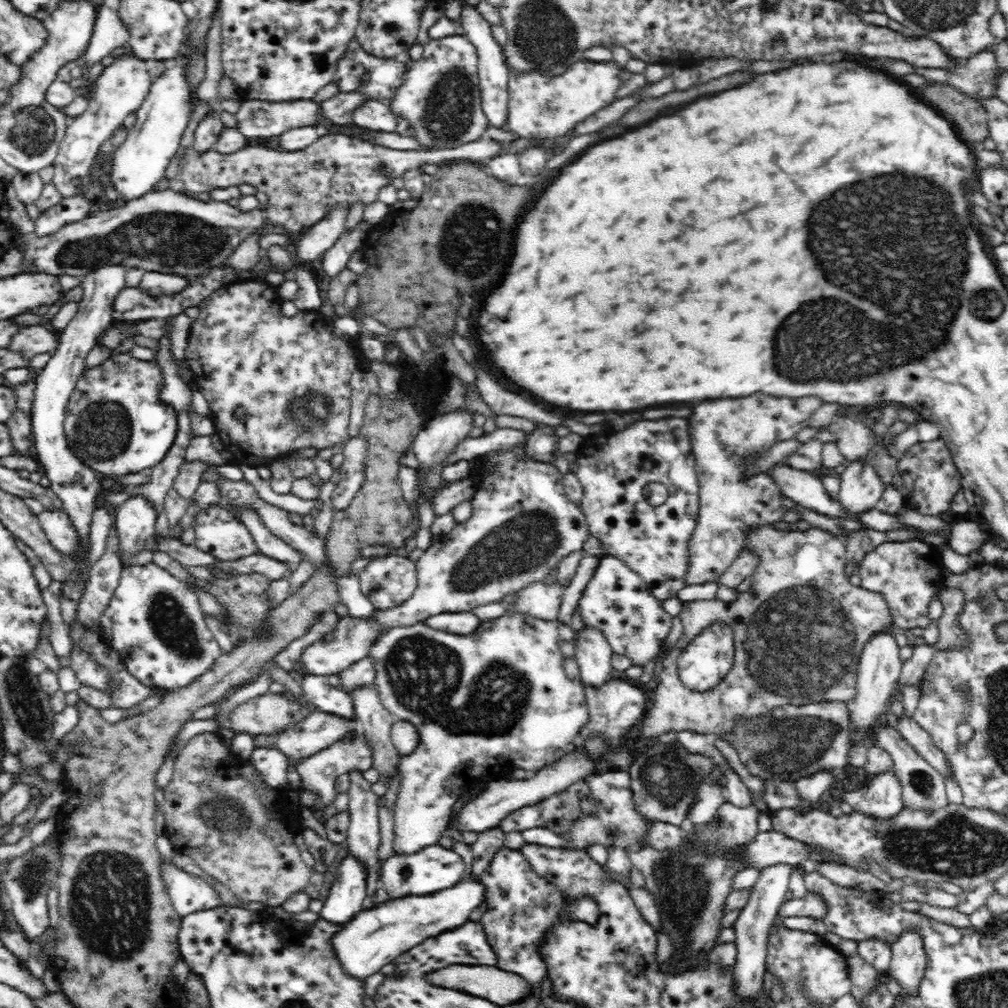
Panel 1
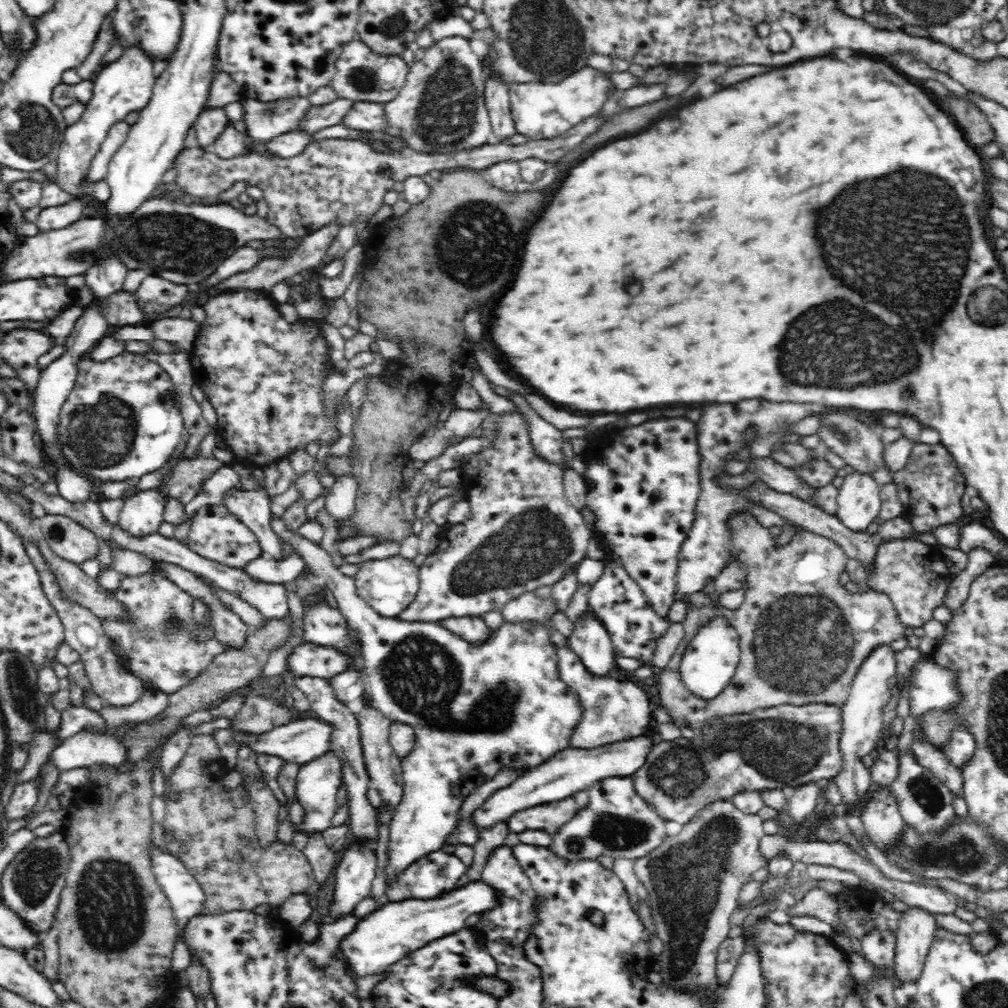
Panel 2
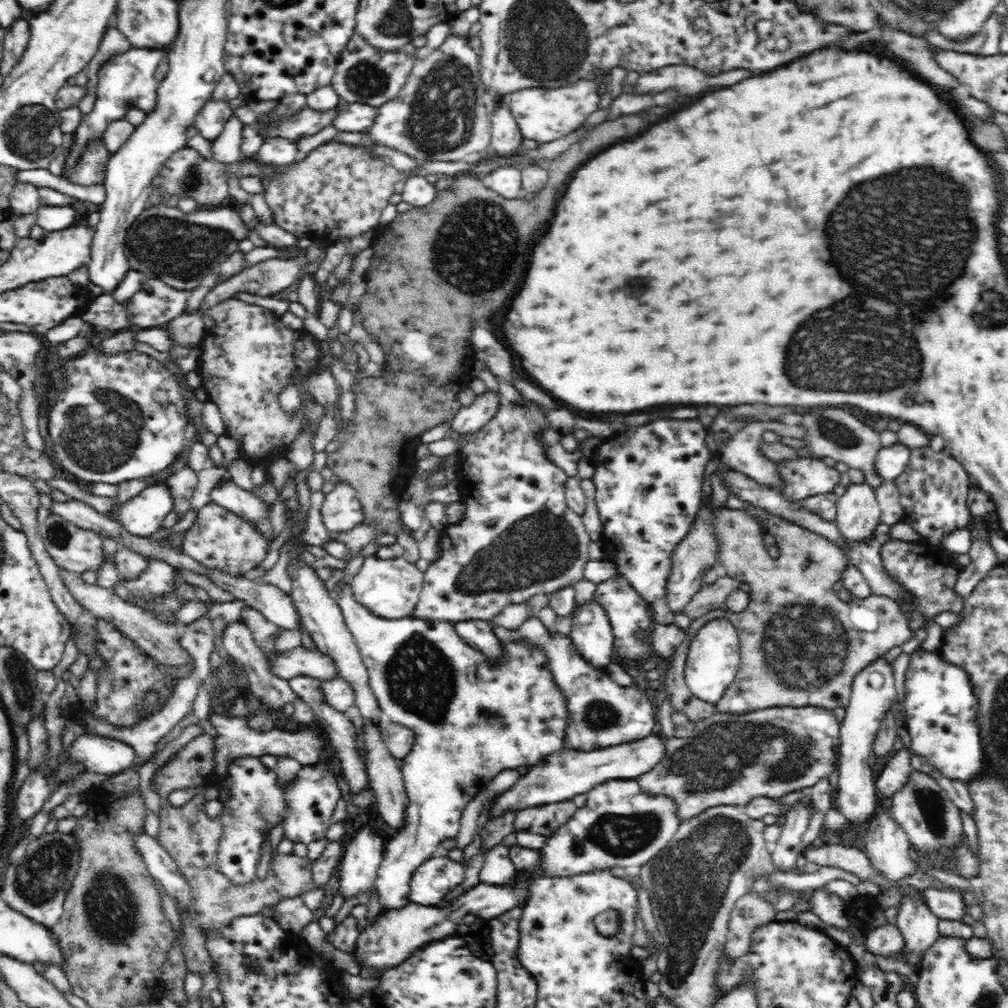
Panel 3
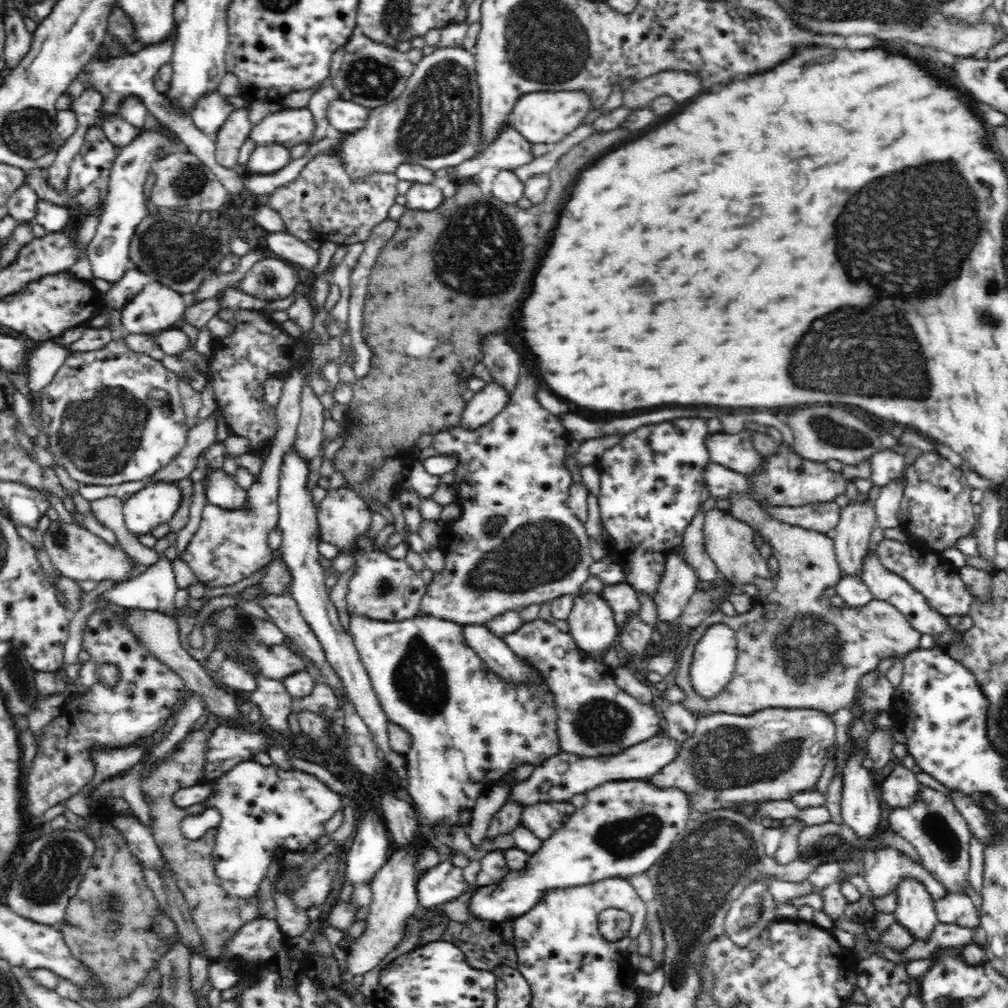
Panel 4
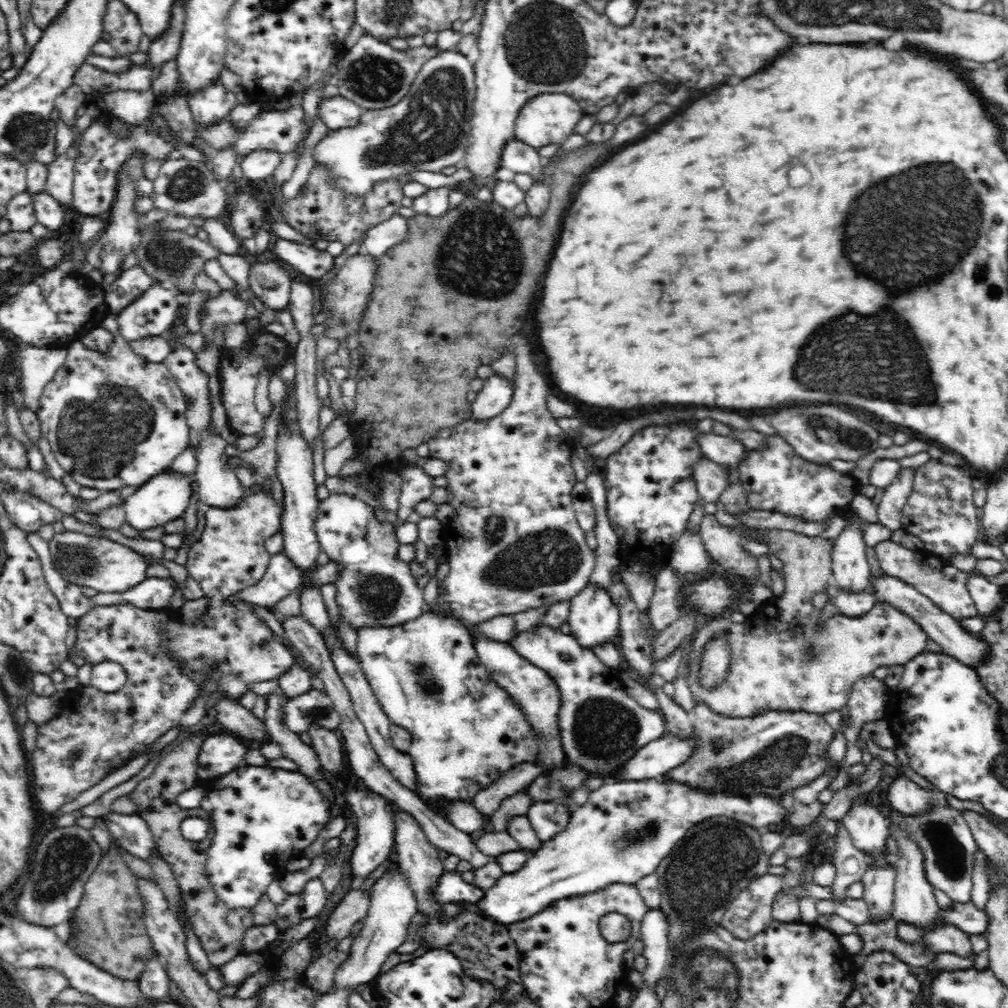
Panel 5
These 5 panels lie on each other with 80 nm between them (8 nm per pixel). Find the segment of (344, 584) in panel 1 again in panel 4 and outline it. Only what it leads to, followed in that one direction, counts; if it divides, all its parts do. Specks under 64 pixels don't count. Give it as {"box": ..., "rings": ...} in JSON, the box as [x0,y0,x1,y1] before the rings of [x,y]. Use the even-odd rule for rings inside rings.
{"box":[344,614,561,976],"rings":[[[419,614],[418,616],[410,617],[408,620],[386,622],[368,619],[368,617],[360,615],[352,615],[350,628],[362,665],[370,678],[373,692],[378,698],[383,711],[388,714],[388,721],[404,728],[411,735],[412,746],[405,754],[407,758],[405,766],[407,771],[406,787],[407,792],[410,793],[411,800],[414,801],[417,821],[422,828],[425,828],[425,836],[432,845],[437,841],[434,840],[432,828],[458,826],[458,813],[465,811],[466,808],[473,808],[476,800],[486,788],[500,781],[506,774],[509,774],[514,768],[518,768],[522,764],[530,763],[537,767],[547,757],[554,756],[561,751],[559,733],[557,732],[557,706],[553,692],[543,689],[542,685],[538,685],[538,688],[530,688],[530,685],[518,686],[510,684],[508,680],[501,680],[485,666],[485,662],[476,655],[475,650],[465,642],[463,625],[426,614]],[[395,848],[386,864],[378,869],[376,876],[371,880],[372,898],[366,910],[364,930],[360,938],[354,940],[347,952],[344,972],[355,976],[364,976],[374,970],[379,962],[396,946],[402,942],[405,922],[421,906],[418,900],[416,881],[414,880],[414,853],[412,849]]]}

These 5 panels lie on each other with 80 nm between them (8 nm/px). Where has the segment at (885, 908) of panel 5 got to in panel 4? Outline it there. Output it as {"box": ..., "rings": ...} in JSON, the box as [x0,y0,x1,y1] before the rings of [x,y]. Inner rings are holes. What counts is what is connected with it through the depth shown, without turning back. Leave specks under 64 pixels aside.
{"box":[861,848,948,901],"rings":[[[880,848],[880,850],[868,850],[862,853],[864,868],[861,875],[868,885],[870,900],[892,894],[898,882],[906,876],[921,880],[934,901],[948,894],[940,881],[936,881],[920,862],[912,861],[908,855],[892,848]]]}

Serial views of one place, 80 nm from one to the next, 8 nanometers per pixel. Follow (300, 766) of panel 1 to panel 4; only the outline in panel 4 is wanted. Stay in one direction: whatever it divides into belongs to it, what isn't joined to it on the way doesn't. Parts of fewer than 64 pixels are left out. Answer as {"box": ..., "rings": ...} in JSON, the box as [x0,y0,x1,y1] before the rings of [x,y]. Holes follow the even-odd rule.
{"box":[203,759,345,897],"rings":[[[253,759],[250,761],[242,761],[237,765],[234,765],[234,768],[225,772],[224,776],[210,782],[210,786],[212,788],[212,793],[211,796],[203,802],[204,808],[218,809],[218,813],[220,813],[220,822],[216,828],[217,834],[212,852],[213,871],[214,875],[218,876],[218,879],[221,880],[222,889],[224,889],[230,897],[249,897],[250,895],[253,895],[257,891],[257,888],[260,888],[260,883],[266,878],[266,872],[268,868],[270,868],[272,858],[276,858],[276,854],[280,855],[287,851],[297,851],[300,853],[308,846],[308,844],[317,842],[322,836],[322,832],[324,832],[324,824],[326,824],[326,821],[330,820],[330,818],[334,816],[334,813],[342,810],[345,805],[342,796],[337,792],[333,792],[332,789],[328,788],[328,785],[320,782],[320,780],[313,775],[298,769],[280,769],[280,767],[277,767],[274,764],[266,766]]]}

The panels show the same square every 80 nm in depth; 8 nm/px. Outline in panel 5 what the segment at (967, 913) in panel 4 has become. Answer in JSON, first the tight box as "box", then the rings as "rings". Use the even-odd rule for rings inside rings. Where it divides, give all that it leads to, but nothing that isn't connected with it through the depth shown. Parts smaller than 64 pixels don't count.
{"box":[940,902,989,935],"rings":[[[971,902],[954,903],[951,911],[940,910],[940,923],[957,926],[969,935],[983,935],[988,932],[989,916],[986,911],[976,909]]]}

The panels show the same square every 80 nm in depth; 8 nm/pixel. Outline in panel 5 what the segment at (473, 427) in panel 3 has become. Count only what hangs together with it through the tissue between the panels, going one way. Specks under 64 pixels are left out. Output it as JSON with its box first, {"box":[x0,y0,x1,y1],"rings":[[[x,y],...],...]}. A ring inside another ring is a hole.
{"box":[471,372,514,420],"rings":[[[496,372],[485,378],[476,400],[471,403],[471,418],[475,420],[490,420],[490,418],[498,416],[510,404],[514,387],[514,376],[506,378]]]}

